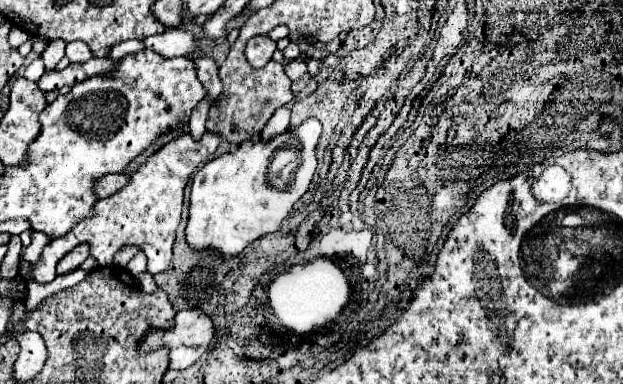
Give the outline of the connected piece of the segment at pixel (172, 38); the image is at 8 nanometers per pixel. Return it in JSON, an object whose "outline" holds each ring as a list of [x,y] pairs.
{"outline":[[[166,29],[160,35],[144,39],[144,47],[164,55],[164,57],[174,57],[174,55],[188,55],[194,51],[194,35],[182,29]]]}

